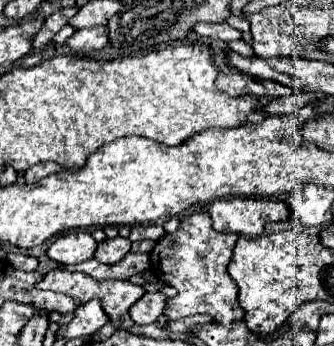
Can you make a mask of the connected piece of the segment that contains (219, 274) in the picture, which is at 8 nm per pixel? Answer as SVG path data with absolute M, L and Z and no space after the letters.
M193 214L185 218L173 234L165 234L151 252L151 272L177 290L175 298L167 300L167 318L181 320L193 314L209 314L215 322L243 320L243 308L237 302L237 284L227 272L237 234L221 234L211 228L209 214Z

